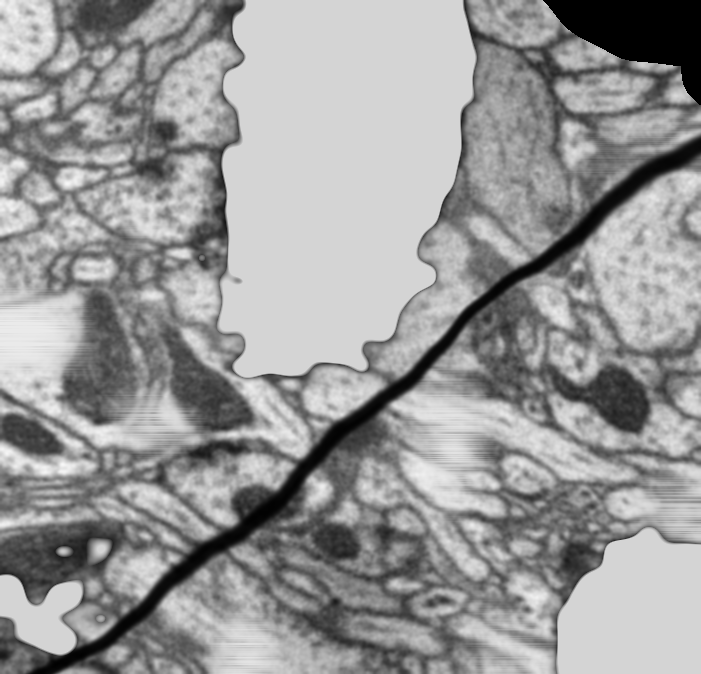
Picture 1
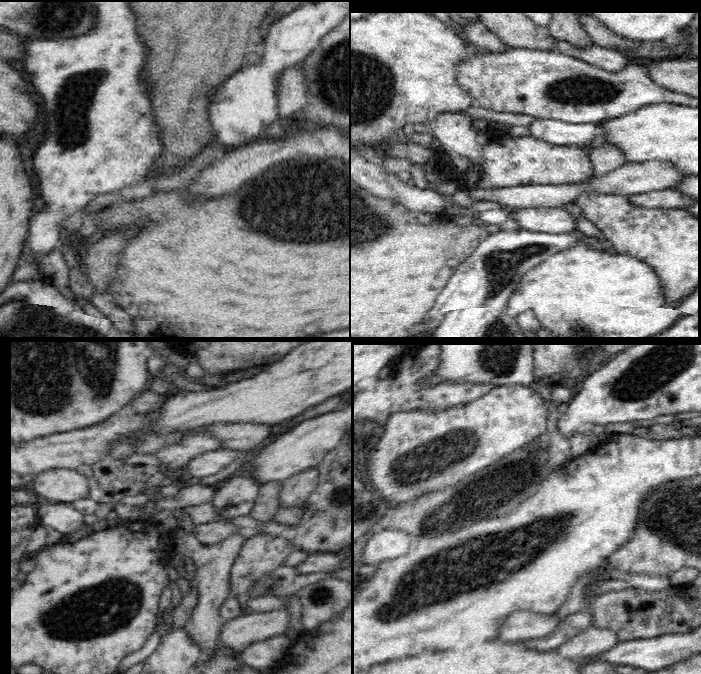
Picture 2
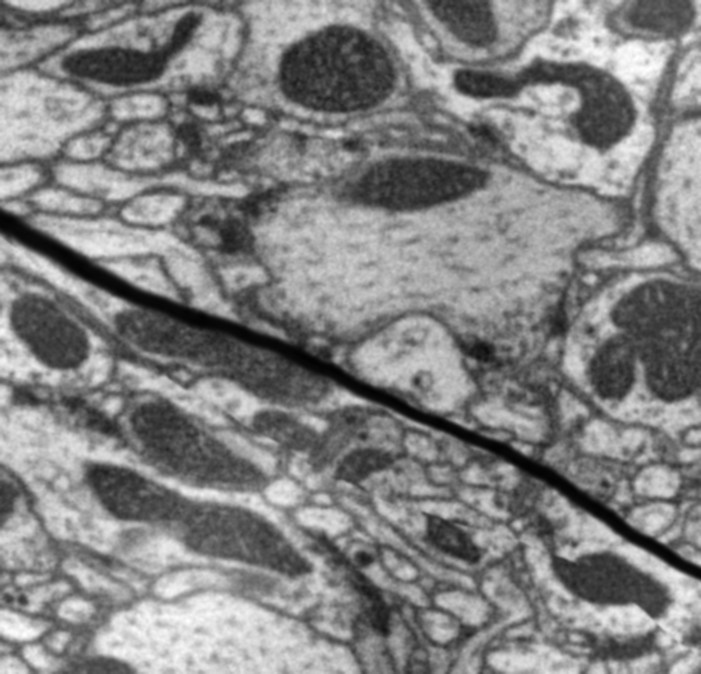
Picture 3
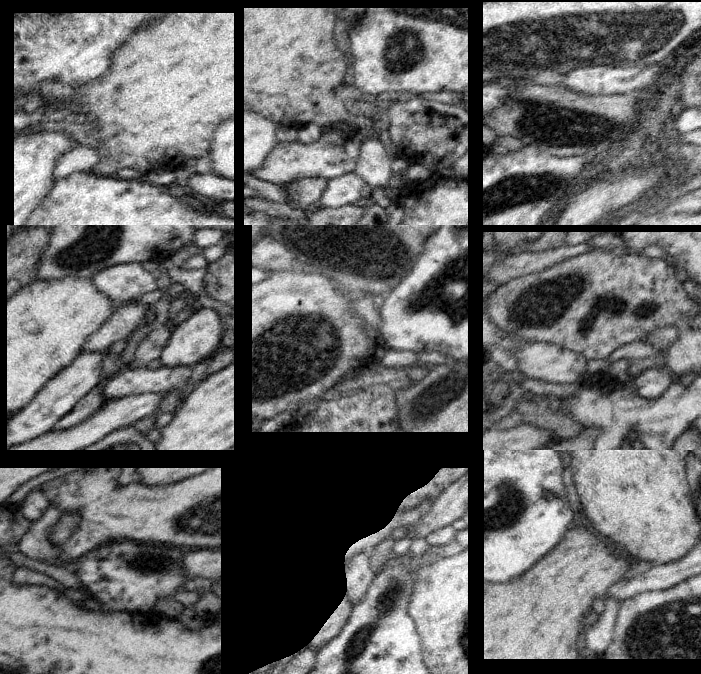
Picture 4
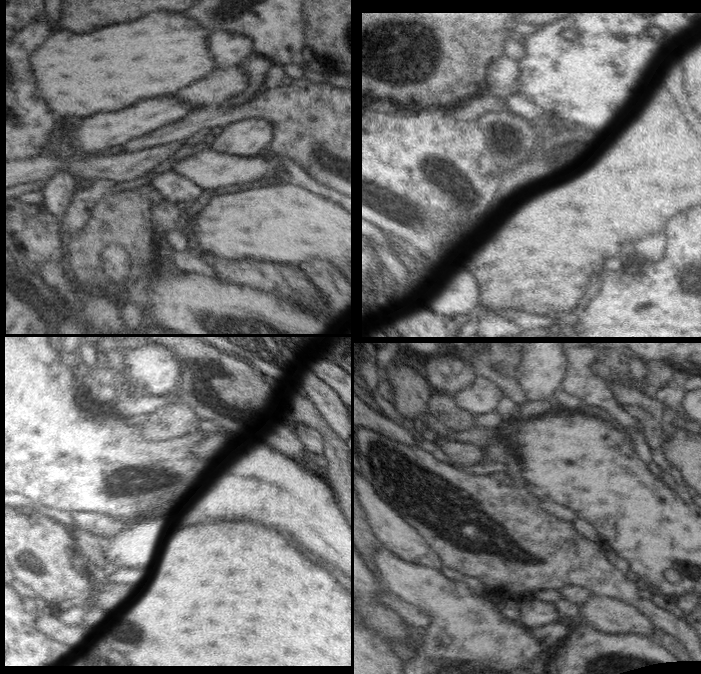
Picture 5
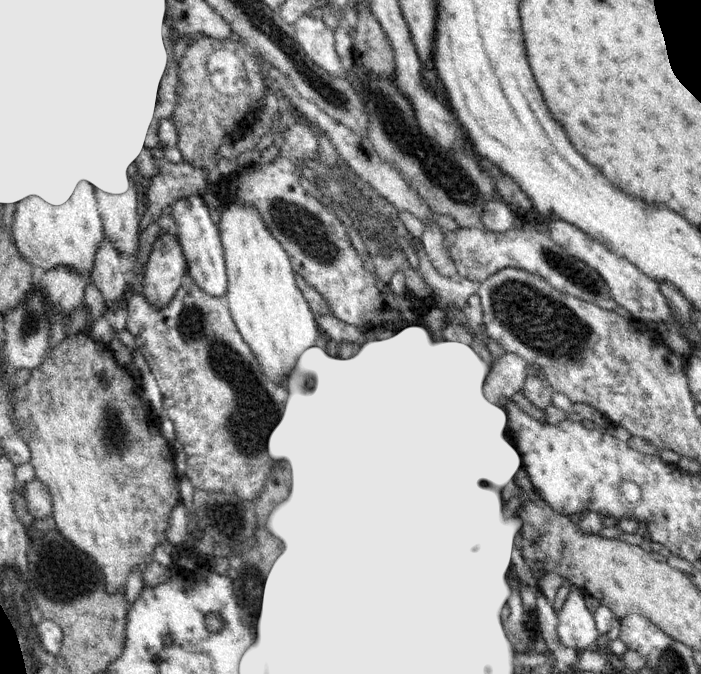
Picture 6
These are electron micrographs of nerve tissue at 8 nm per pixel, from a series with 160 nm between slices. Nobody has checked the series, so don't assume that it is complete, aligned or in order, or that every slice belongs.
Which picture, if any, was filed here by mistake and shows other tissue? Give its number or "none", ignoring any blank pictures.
none

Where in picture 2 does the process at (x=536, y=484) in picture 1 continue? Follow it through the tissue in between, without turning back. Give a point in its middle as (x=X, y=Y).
(x=192, y=447)

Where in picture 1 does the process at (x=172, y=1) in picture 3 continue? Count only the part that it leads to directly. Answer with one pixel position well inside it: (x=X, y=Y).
(x=127, y=66)

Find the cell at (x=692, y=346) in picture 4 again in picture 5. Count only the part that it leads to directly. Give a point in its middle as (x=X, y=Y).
(x=610, y=616)

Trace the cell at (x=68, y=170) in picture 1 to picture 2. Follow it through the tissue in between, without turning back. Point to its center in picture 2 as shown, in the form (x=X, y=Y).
(x=556, y=132)

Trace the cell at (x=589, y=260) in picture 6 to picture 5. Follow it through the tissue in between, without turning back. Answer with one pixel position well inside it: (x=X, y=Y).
(x=467, y=629)

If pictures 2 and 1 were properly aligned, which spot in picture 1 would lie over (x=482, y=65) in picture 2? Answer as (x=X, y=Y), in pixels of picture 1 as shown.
(x=163, y=98)

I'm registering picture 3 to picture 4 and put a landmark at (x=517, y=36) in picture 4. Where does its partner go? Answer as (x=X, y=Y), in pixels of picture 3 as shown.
(x=195, y=335)

